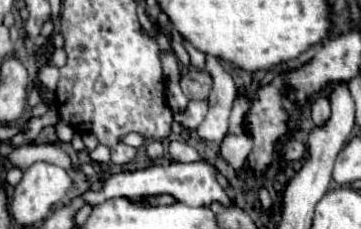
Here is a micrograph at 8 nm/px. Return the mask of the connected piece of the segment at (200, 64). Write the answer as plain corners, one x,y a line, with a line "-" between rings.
183,39
183,44
188,51
188,54
190,56
190,62
191,64
198,68
198,69
204,69
205,68
205,63
206,63
206,56
205,54
201,53
197,49
195,49
191,44

